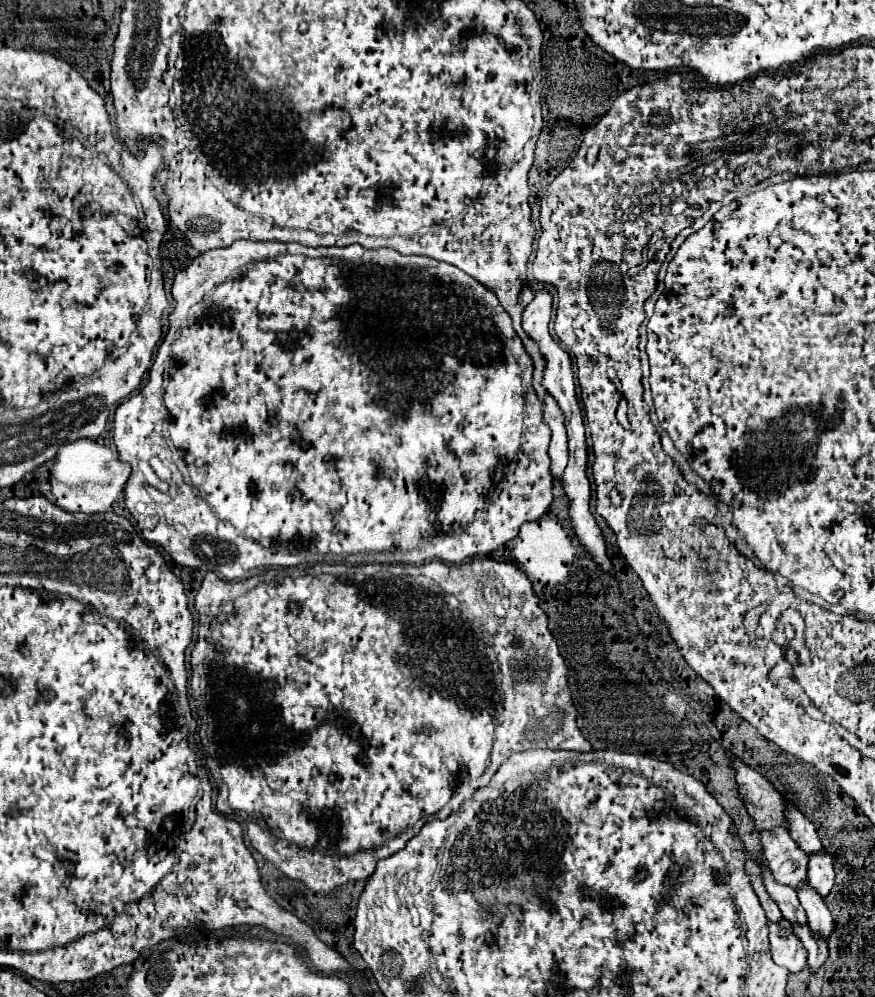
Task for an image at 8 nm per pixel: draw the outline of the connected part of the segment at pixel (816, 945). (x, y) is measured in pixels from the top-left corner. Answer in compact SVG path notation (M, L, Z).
M795 925L793 931L795 931L797 939L801 941L801 945L807 951L807 963L809 963L807 967L809 967L809 971L811 973L817 973L823 967L823 963L827 961L827 955L829 955L827 953L827 943L823 939L819 939L819 937L811 935L811 931L809 931L807 925L805 927Z

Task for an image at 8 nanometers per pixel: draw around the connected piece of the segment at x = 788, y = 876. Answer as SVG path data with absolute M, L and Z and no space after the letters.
M777 827L773 831L761 831L761 841L765 847L765 859L777 883L789 885L795 891L805 887L809 857L797 847L789 831Z

